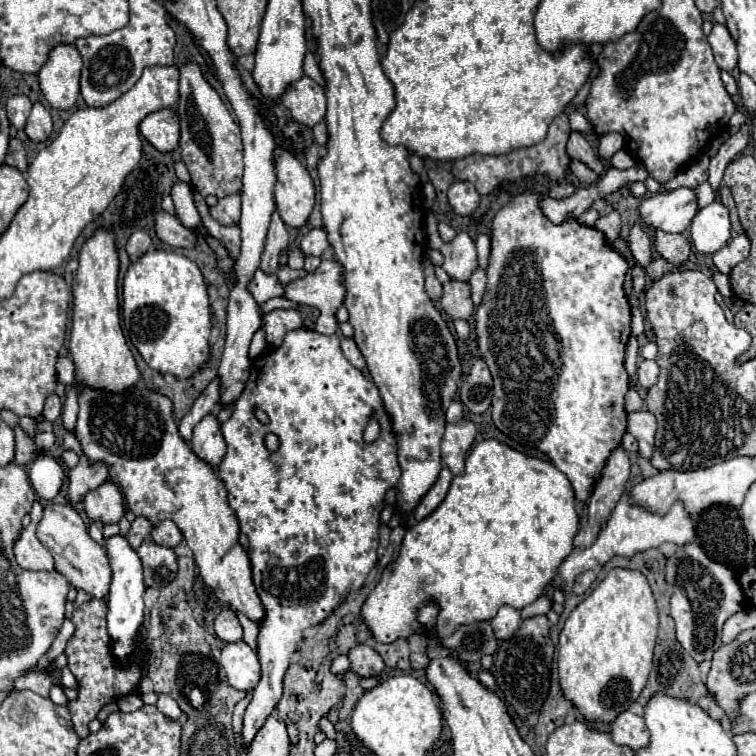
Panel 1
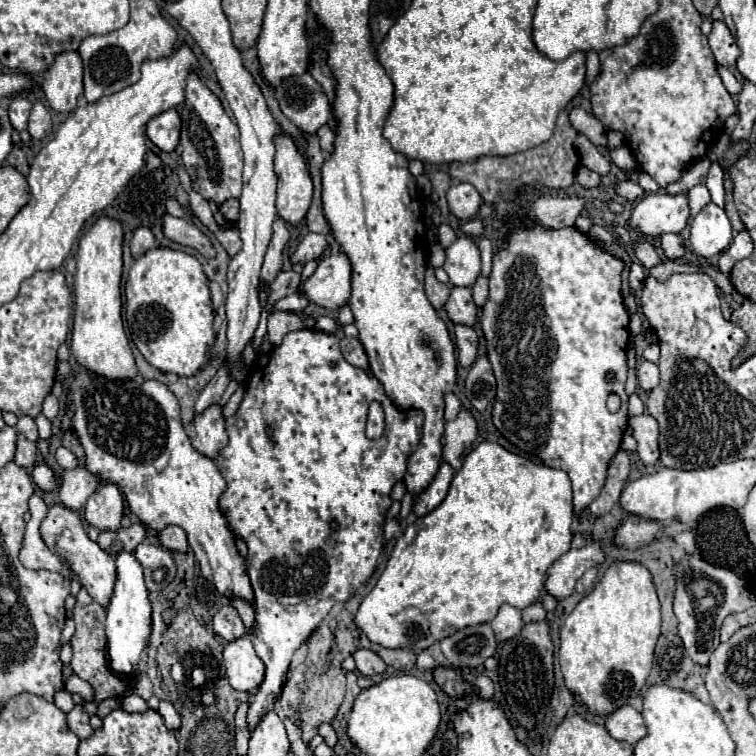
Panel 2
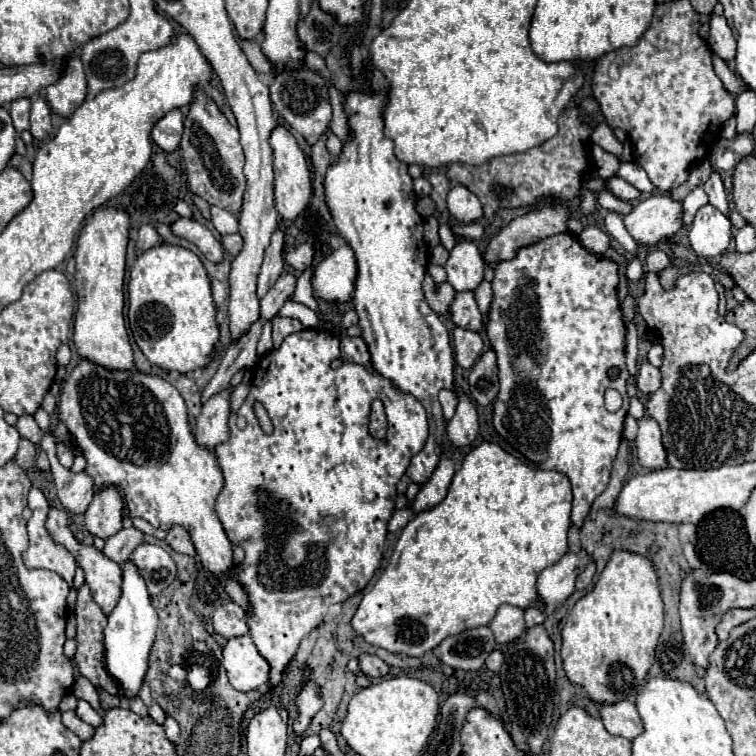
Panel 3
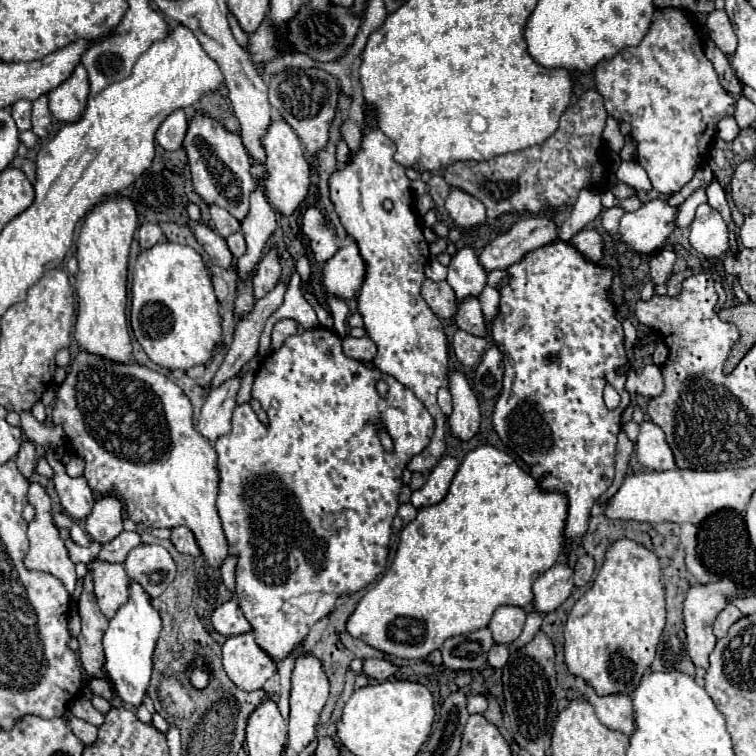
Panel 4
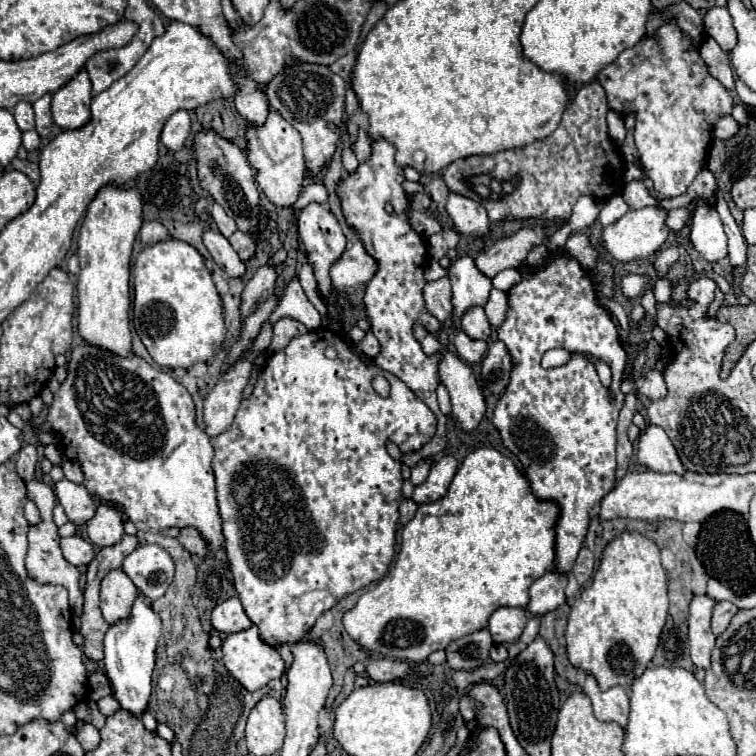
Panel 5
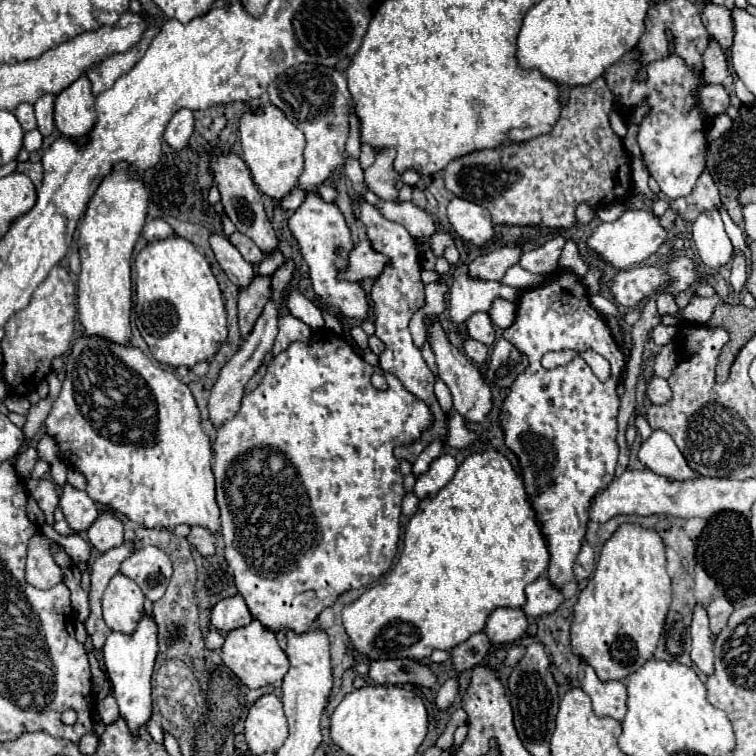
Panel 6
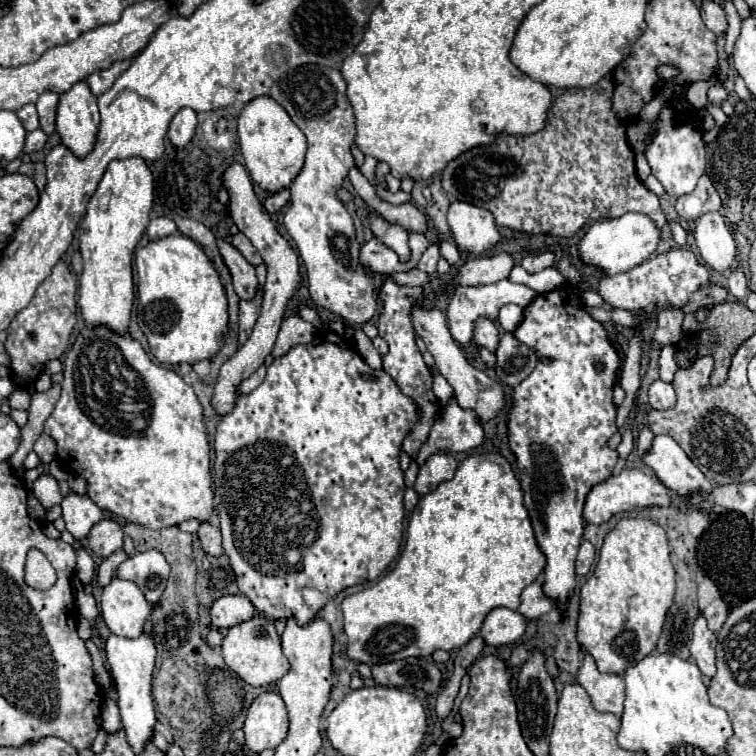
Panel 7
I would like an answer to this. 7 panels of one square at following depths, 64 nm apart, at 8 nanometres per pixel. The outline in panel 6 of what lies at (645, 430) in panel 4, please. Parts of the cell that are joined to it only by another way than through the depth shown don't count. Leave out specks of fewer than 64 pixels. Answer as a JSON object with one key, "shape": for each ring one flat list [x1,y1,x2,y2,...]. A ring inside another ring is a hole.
{"shape":[[662,430,652,432,652,436,646,442,642,442,638,458,646,468,668,480,684,482,684,480,696,480,700,476,690,468,684,454,674,444,674,440]]}

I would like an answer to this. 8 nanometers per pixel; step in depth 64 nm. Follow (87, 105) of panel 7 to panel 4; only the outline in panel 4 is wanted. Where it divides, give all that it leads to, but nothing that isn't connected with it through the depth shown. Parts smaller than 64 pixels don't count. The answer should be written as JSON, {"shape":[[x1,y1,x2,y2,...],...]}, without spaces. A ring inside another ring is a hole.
{"shape":[[78,64,74,74,48,94,52,116,62,124,78,122,84,114,88,94,90,94,88,74,86,68]]}

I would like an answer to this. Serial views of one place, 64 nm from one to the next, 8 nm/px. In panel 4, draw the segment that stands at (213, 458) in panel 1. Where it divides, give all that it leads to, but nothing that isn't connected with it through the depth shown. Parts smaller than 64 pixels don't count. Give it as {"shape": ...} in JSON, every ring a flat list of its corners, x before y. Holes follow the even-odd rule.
{"shape":[[232,376,220,386,210,390,198,420,198,432,210,442,230,432,230,418,236,408,236,394,238,394,240,382,242,382,242,376]]}

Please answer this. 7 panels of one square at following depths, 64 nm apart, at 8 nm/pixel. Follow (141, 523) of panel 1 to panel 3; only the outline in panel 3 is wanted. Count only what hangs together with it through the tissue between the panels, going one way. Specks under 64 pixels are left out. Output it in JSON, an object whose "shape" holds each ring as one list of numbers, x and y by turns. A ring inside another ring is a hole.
{"shape":[[122,528,118,534,106,540,104,550,134,550,138,544,142,544,142,536,144,534,136,528]]}

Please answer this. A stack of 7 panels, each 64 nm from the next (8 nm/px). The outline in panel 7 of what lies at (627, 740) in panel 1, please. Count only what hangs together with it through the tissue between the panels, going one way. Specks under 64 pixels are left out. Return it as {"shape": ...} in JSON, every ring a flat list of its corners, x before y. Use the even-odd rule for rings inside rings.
{"shape":[[590,654,584,656,584,664,576,674,578,684,588,692,594,708,598,712,612,712,616,716,622,714,624,704,624,684,618,674,604,674,596,668,596,662]]}

